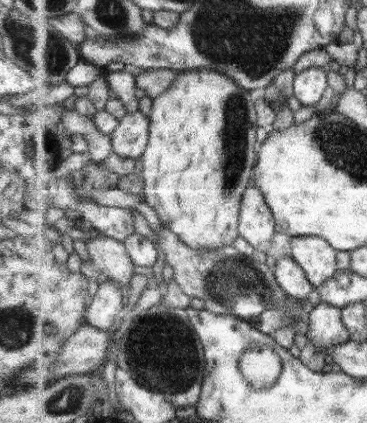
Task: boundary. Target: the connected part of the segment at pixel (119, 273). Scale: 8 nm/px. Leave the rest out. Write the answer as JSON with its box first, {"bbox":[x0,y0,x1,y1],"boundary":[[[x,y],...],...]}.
{"bbox":[87,236,139,284],"boundary":[[[92,236],[87,246],[95,265],[113,279],[132,284],[132,278],[139,275],[137,274],[139,264],[131,256],[126,241],[112,236]]]}

